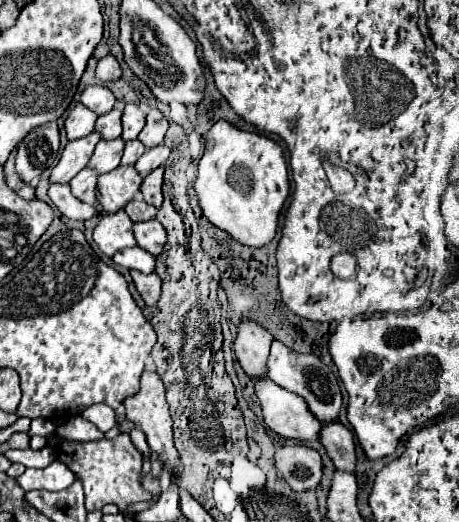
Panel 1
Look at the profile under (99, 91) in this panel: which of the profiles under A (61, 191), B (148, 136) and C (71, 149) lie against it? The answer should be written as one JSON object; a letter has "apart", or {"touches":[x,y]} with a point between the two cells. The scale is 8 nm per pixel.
{"A":"apart","B":"apart","C":"apart"}

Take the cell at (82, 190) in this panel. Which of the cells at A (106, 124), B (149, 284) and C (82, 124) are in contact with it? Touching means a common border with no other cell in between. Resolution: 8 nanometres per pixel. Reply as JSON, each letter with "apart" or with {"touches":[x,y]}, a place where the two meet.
{"A":"apart","B":"apart","C":"apart"}

